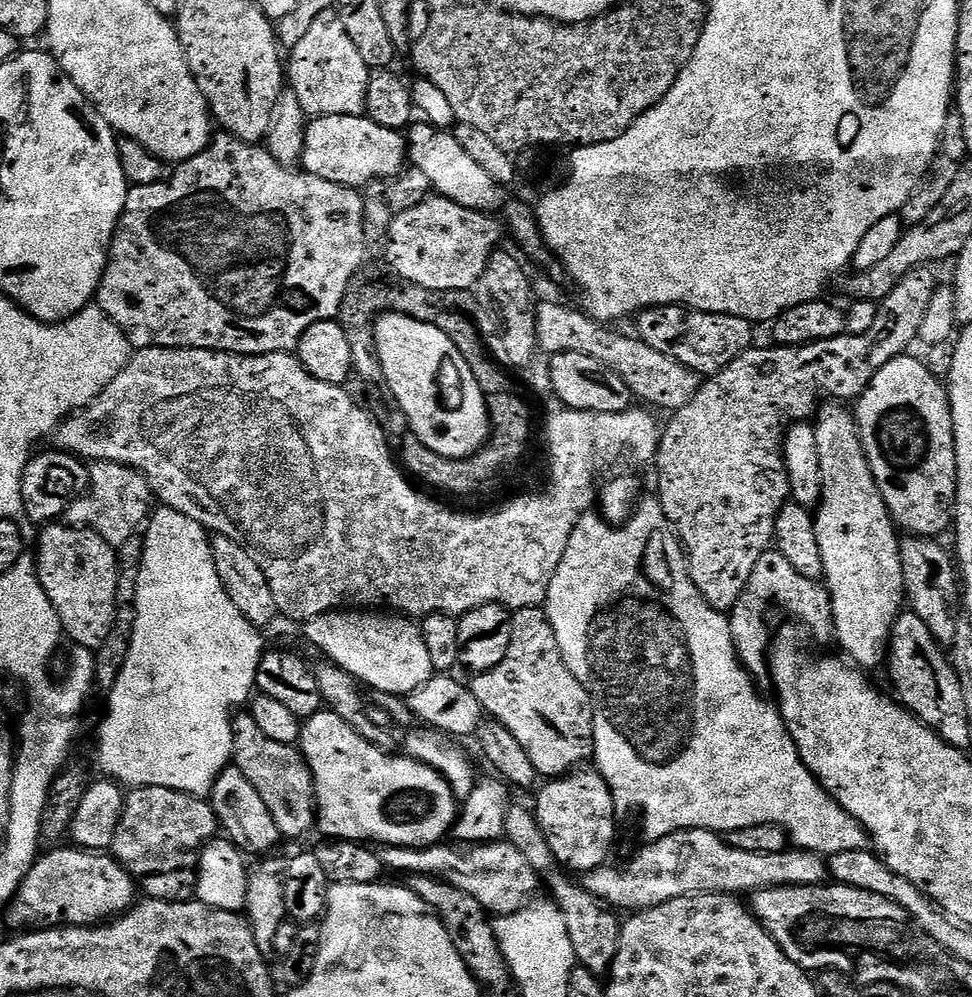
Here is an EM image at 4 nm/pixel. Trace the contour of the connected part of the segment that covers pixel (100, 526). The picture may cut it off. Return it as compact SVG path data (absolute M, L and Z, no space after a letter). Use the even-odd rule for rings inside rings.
M109 460L95 461L88 469L89 485L83 496L73 499L66 513L74 528L90 528L113 546L125 544L147 525L154 511L154 497L148 480L137 468Z

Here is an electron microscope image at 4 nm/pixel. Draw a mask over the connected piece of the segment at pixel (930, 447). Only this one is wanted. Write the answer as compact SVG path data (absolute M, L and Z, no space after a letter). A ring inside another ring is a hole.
M905 354L886 362L878 374L870 382L868 389L860 396L858 403L854 408L856 423L860 425L860 441L864 446L864 453L868 458L876 485L878 486L886 506L890 510L892 520L895 522L897 529L914 536L926 536L929 538L939 537L939 532L949 531L950 525L954 520L954 509L956 507L956 443L954 442L954 422L952 421L952 407L948 401L948 389L940 380L923 364L920 360L915 360L912 354Z

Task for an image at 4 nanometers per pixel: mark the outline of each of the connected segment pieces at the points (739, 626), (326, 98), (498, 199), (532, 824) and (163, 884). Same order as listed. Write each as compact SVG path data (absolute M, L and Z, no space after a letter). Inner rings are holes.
M770 550L758 558L754 574L742 594L742 598L732 608L728 621L730 634L734 638L736 657L753 678L767 677L770 672L770 636L768 640L768 611L777 604L788 616L793 616L800 624L805 624L812 631L818 643L824 644L833 639L836 627L832 613L832 599L823 583L802 578L786 558L775 550Z
M339 11L318 14L314 26L310 26L310 31L302 37L302 42L290 49L290 56L292 64L290 60L286 72L308 117L365 115L370 70L366 62L362 62L358 46L350 42L350 34L346 34L346 26L342 26Z
M429 122L413 123L407 133L408 152L411 167L422 170L426 178L430 178L432 192L445 196L447 200L458 202L458 206L466 206L470 210L478 210L489 214L499 213L504 204L505 189L462 146L458 146L458 138L451 131L436 128ZM412 132L412 133L411 133Z
M509 807L506 814L504 835L507 843L512 844L537 874L543 874L542 880L548 883L551 899L562 910L562 918L566 918L566 930L570 934L570 946L574 946L576 963L581 968L590 970L601 978L607 977L612 970L612 963L618 954L618 942L622 920L613 909L601 904L600 899L584 889L583 883L576 884L567 871L561 870L550 850L550 842L546 842L546 834L538 826L535 815L524 808Z
M133 788L125 795L124 813L120 816L118 834L114 838L110 852L131 874L139 891L145 897L183 902L195 897L201 849L204 849L217 836L216 815L207 799L169 788Z

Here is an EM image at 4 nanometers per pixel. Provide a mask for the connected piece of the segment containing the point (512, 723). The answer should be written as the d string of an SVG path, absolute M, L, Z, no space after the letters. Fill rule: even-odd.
M543 607L512 612L510 650L498 666L471 677L470 687L481 709L497 720L526 750L540 778L575 772L594 756L594 706L586 686L570 674Z

